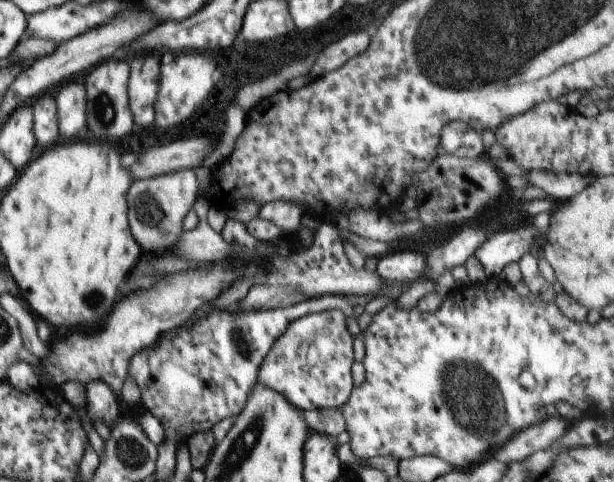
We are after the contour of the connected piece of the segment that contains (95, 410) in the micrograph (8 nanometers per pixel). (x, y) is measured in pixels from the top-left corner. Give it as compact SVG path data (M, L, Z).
M101 381L85 383L84 411L91 423L98 418L108 427L121 417L113 391Z

